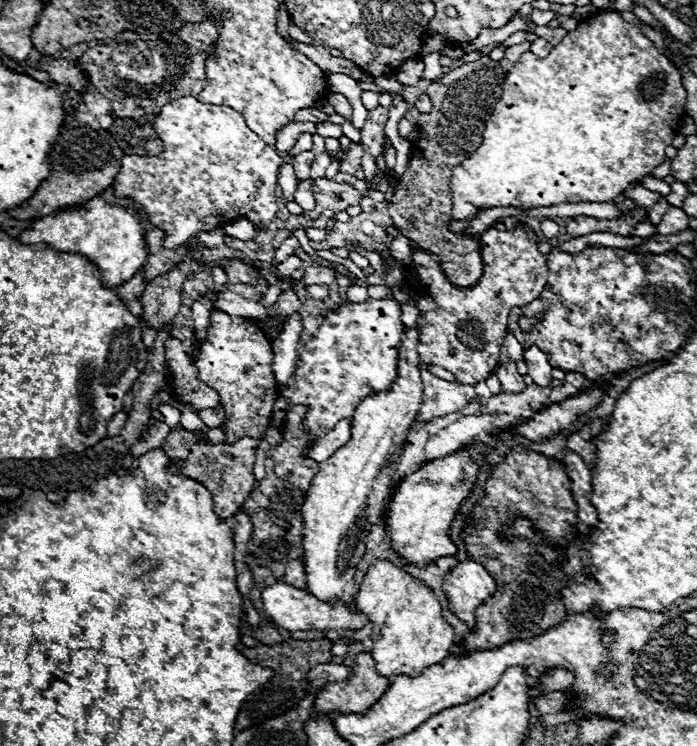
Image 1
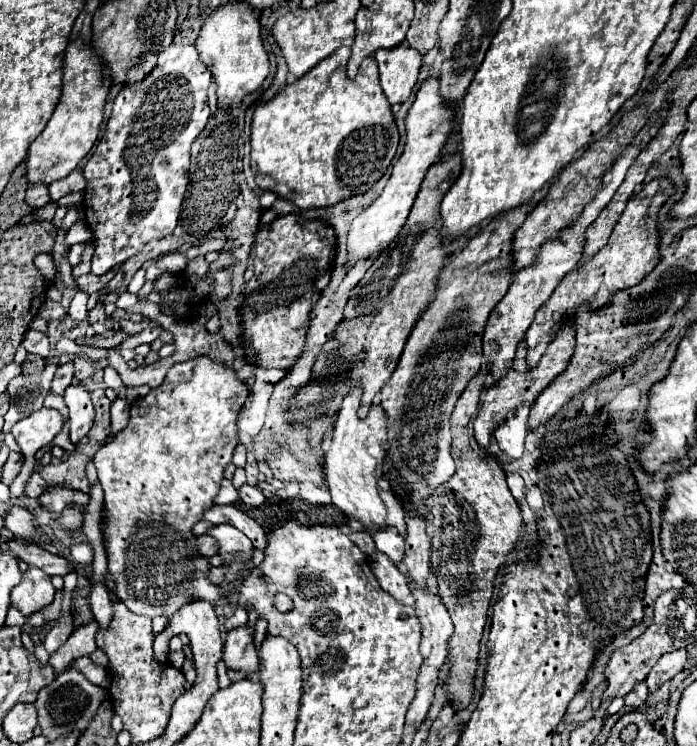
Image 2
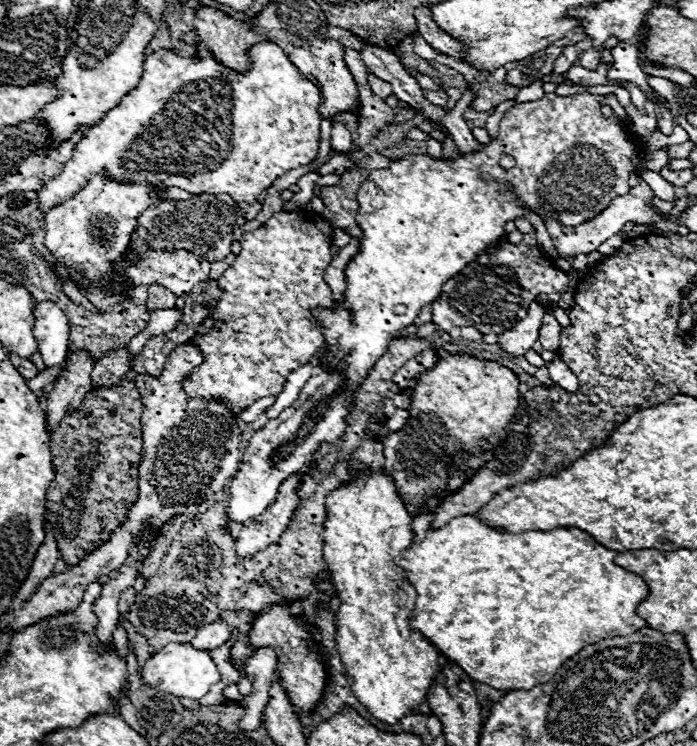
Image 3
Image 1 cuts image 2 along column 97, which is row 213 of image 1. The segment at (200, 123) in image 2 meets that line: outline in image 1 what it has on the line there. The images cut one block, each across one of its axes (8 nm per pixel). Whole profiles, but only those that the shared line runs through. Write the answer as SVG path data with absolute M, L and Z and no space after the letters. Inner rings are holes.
M194 96L178 98L160 110L154 122L154 130L164 140L164 150L158 156L130 156L120 160L120 172L114 180L114 190L118 198L132 198L144 206L146 218L152 226L166 230L166 248L176 248L184 244L200 230L216 230L230 220L248 216L258 222L262 230L270 226L276 218L276 186L278 170L284 164L282 156L274 146L268 146L256 132L252 132L244 116L230 106L204 104Z

